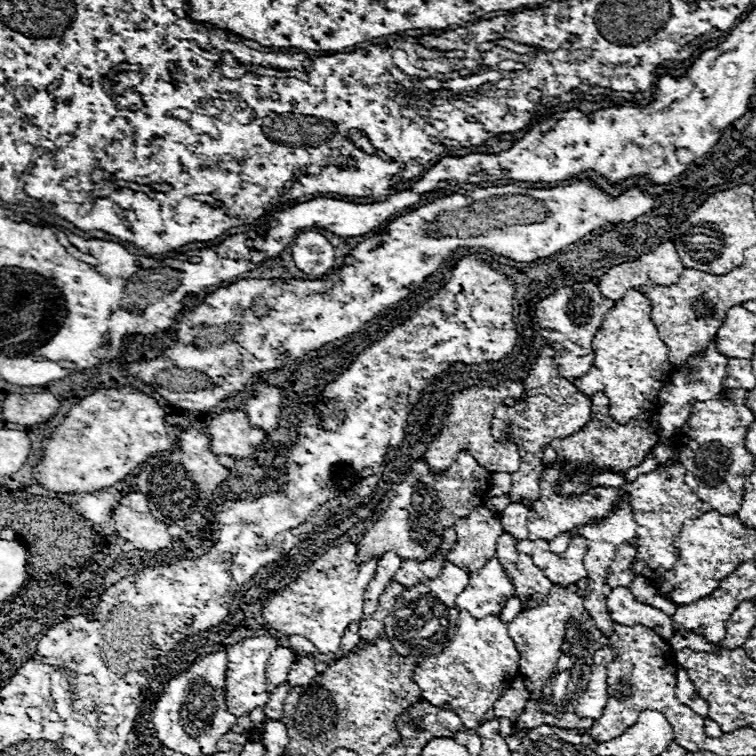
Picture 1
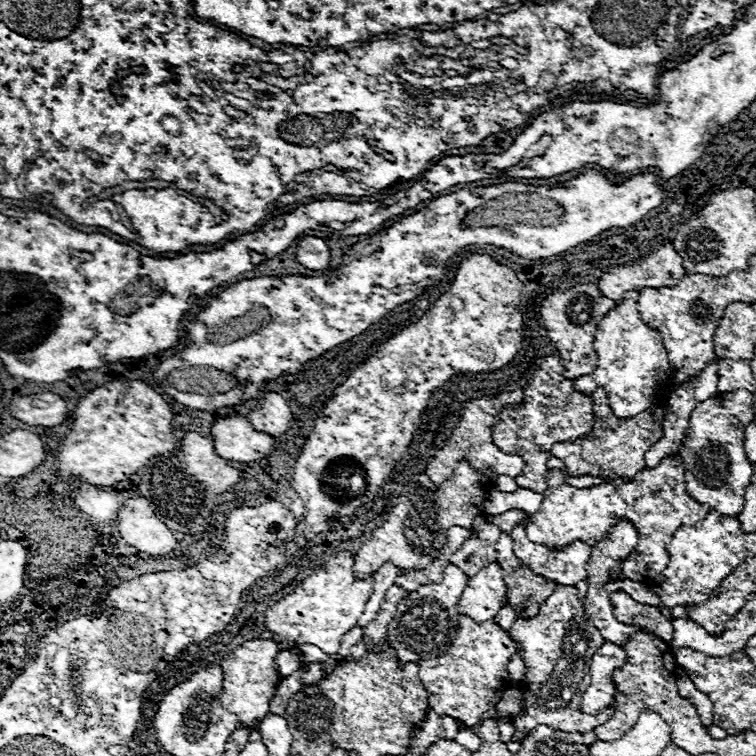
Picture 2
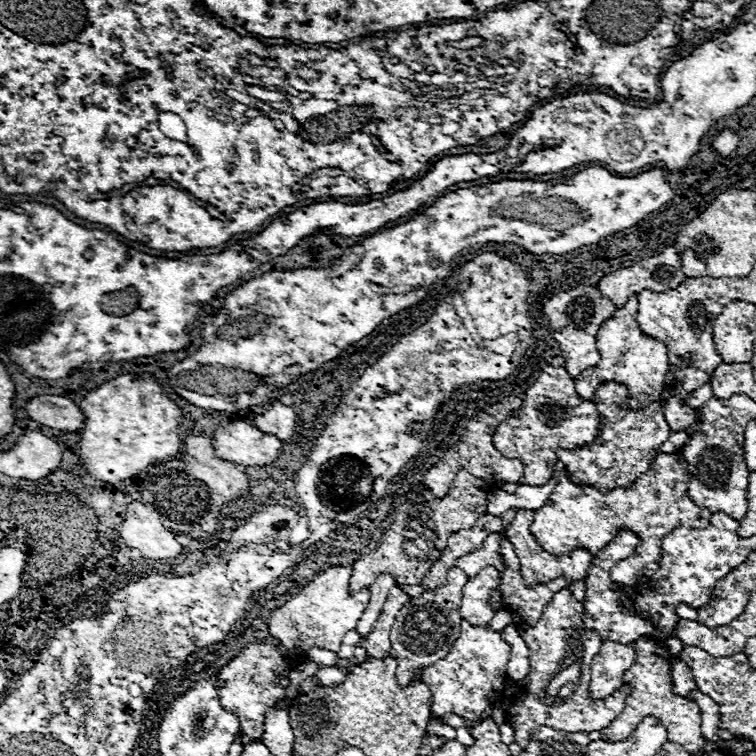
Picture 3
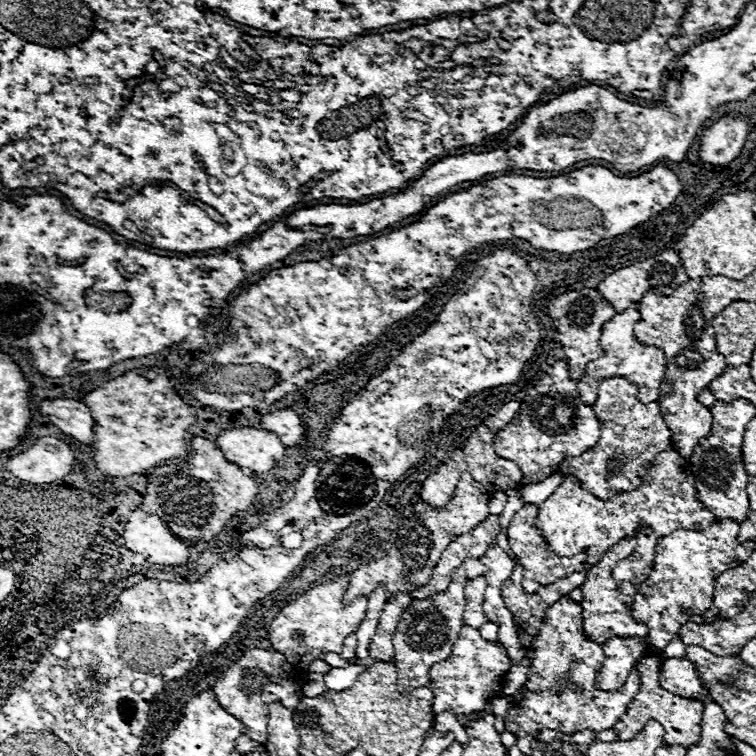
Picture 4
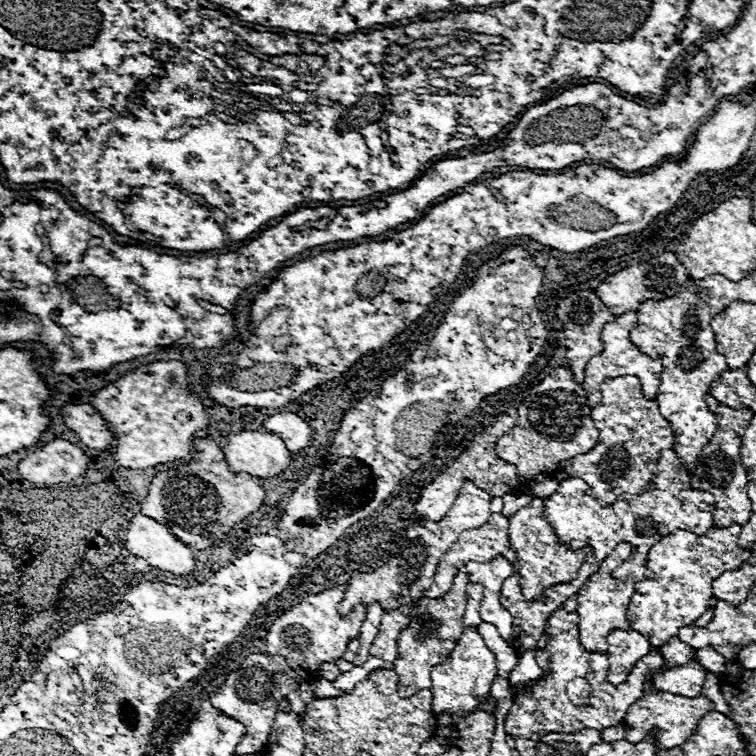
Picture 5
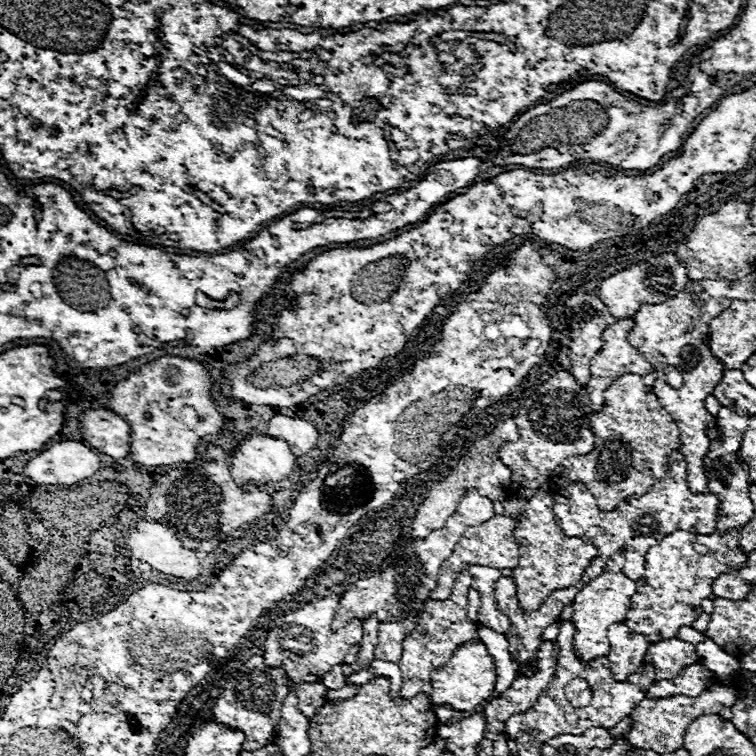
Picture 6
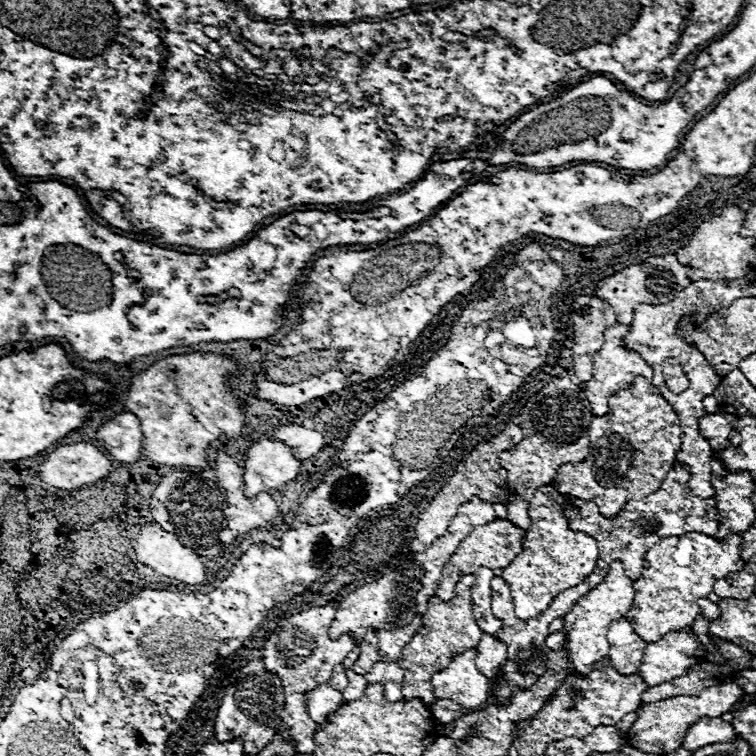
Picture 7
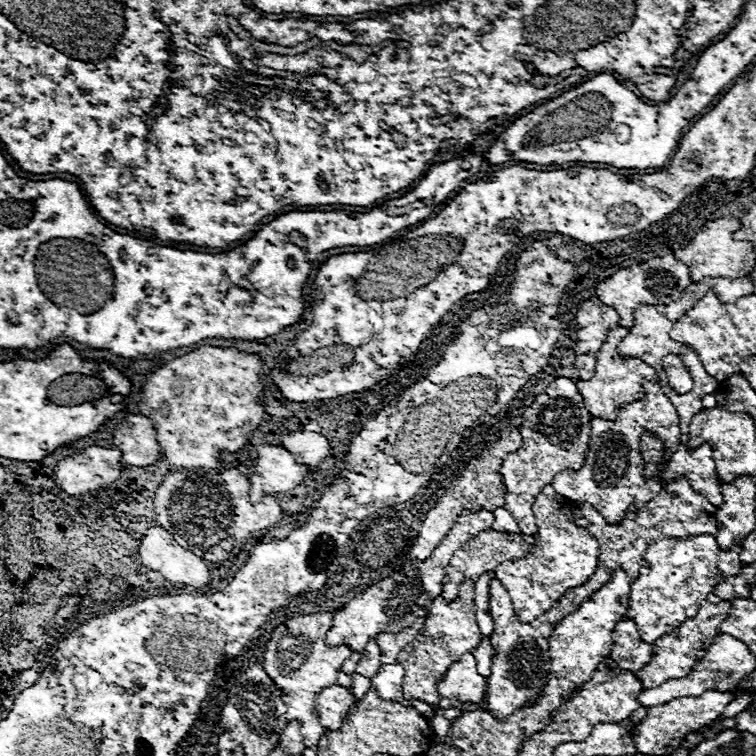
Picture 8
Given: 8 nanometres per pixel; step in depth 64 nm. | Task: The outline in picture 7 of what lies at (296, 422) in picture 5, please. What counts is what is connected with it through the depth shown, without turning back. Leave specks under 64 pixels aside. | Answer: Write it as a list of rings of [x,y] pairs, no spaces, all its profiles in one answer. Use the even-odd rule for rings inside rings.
[[[292,422],[280,424],[278,428],[274,428],[274,438],[282,440],[290,448],[296,448],[292,450],[292,454],[298,460],[312,458],[324,446],[324,438],[320,432],[304,428],[302,424],[292,424]]]

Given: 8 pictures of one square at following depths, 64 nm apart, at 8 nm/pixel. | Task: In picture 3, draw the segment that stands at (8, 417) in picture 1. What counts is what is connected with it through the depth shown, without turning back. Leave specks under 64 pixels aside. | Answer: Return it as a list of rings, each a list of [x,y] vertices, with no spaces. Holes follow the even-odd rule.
[[[42,394],[30,398],[24,404],[24,414],[38,424],[68,432],[78,432],[84,422],[80,408],[72,400],[56,394]]]

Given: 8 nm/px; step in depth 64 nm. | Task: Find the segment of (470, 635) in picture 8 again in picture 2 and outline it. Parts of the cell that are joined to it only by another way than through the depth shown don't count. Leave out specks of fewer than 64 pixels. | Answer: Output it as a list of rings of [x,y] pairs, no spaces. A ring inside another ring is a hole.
[[[454,564],[444,568],[444,578],[438,584],[424,584],[416,592],[404,596],[404,602],[396,606],[392,622],[388,622],[388,644],[396,650],[400,662],[418,662],[428,658],[438,658],[448,650],[458,634],[458,600],[468,584],[468,576]]]

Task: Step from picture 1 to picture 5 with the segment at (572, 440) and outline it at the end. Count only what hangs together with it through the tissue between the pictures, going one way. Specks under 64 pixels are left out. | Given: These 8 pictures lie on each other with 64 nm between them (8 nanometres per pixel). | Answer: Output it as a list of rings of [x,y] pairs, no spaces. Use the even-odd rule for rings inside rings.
[[[620,376],[620,378],[608,378],[600,386],[600,406],[592,408],[592,418],[596,422],[596,428],[600,430],[600,440],[598,444],[588,452],[580,454],[576,458],[560,462],[554,478],[560,482],[566,478],[582,478],[590,486],[590,494],[602,504],[608,506],[618,500],[622,494],[640,494],[646,484],[652,480],[652,470],[656,466],[656,458],[662,450],[674,448],[674,432],[670,422],[658,412],[656,400],[646,400],[642,394],[640,380],[634,376]]]

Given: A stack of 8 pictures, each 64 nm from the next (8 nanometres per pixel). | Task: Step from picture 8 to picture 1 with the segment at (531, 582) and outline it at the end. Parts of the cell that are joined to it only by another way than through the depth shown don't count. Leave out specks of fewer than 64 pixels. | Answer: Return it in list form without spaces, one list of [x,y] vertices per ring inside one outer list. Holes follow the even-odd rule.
[[[572,536],[568,550],[564,554],[552,554],[549,543],[544,539],[539,540],[516,540],[516,548],[524,554],[530,554],[536,566],[542,568],[546,578],[550,578],[554,584],[574,584],[580,578],[586,578],[584,568],[584,554],[587,550],[587,540],[582,536]]]

